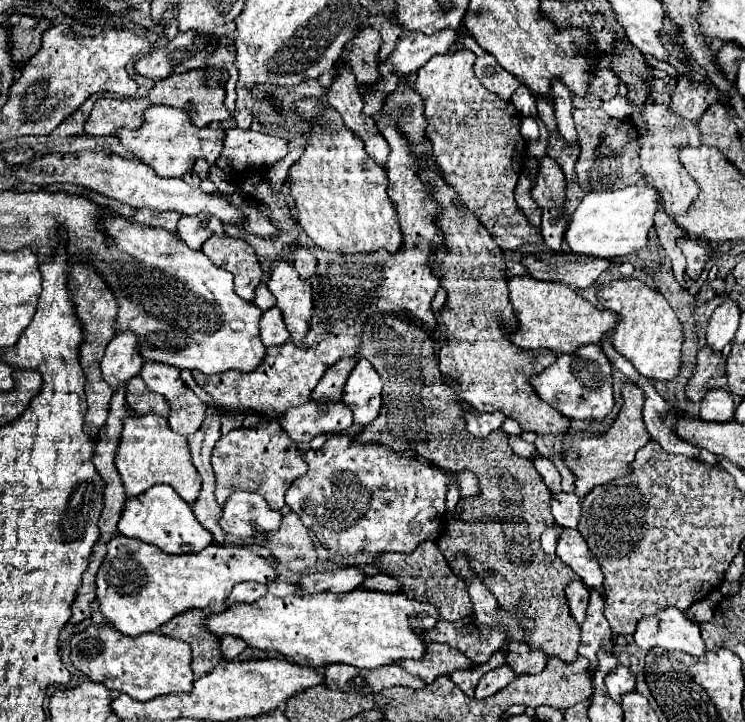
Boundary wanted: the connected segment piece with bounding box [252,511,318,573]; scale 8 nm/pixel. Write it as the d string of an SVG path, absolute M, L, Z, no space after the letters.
M290 511L276 533L258 535L252 543L268 547L278 563L294 573L304 573L304 567L316 565L316 547L300 517Z

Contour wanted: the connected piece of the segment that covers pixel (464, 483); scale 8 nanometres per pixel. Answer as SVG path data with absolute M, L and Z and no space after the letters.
M462 471L456 477L458 477L458 487L460 487L462 497L472 497L478 493L478 483L476 483L476 477L472 475L472 471Z

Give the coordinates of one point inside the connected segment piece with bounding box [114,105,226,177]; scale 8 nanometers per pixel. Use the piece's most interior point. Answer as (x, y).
(169, 142)

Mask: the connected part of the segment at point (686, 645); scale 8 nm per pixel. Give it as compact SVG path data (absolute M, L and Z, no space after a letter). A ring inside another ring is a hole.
M666 607L648 619L640 619L636 625L634 641L644 649L678 649L696 657L704 655L706 651L700 637L700 623L692 621L686 611L676 607Z

